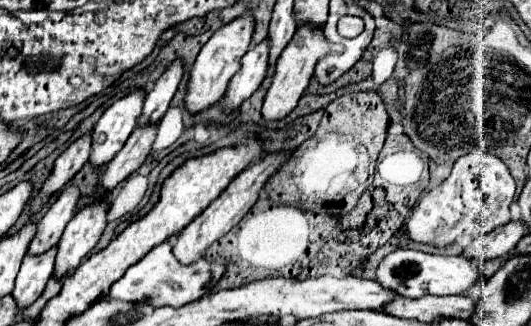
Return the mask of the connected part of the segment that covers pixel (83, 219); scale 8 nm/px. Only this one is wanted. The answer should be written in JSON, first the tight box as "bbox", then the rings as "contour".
{"bbox":[53,198,109,278],"contour":[[[95,198],[71,218],[57,244],[53,276],[63,278],[81,264],[81,260],[91,252],[91,248],[99,242],[103,230],[107,228],[107,214],[109,202],[105,198]]]}

